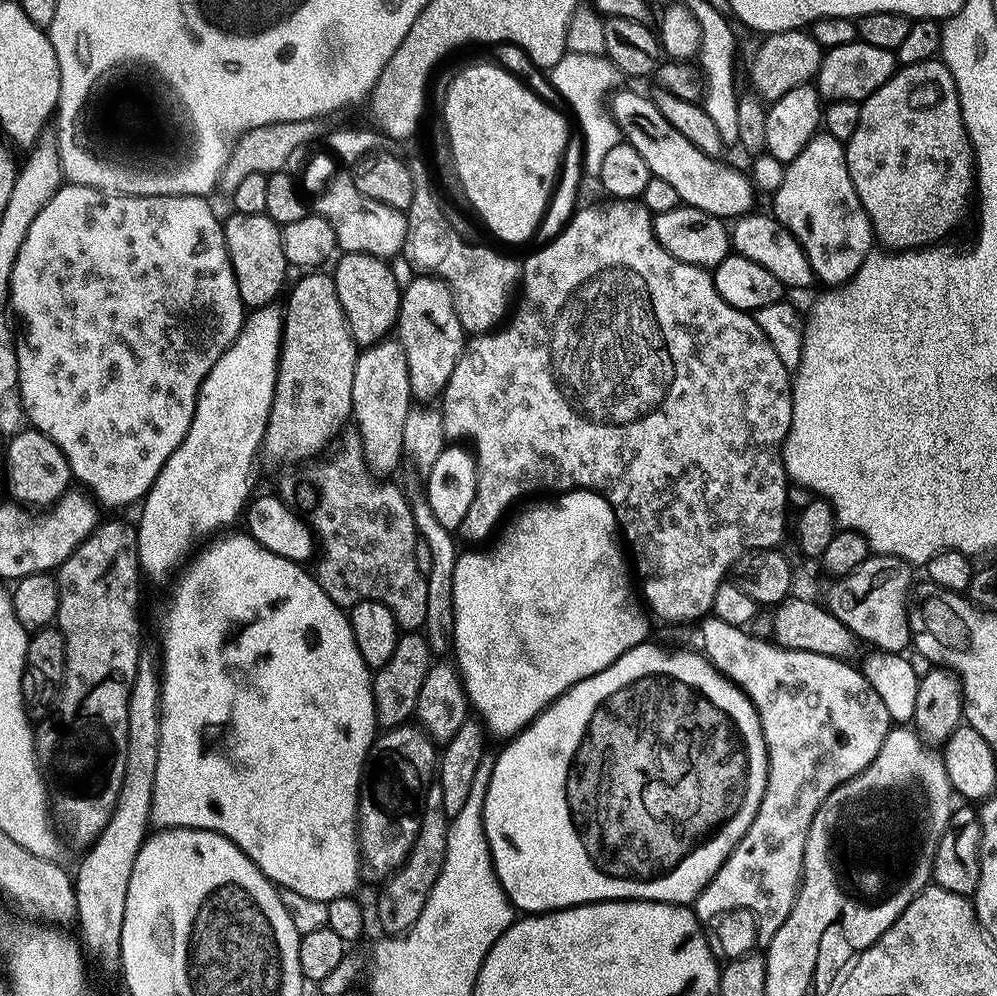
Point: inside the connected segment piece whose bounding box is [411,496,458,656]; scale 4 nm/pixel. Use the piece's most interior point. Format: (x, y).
(438, 627)

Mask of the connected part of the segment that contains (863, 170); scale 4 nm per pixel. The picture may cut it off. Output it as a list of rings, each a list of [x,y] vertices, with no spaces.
[[[933,58],[926,62],[917,64],[905,64],[897,67],[895,74],[885,84],[878,86],[874,94],[870,94],[860,104],[860,117],[858,126],[853,130],[852,137],[846,142],[844,149],[846,162],[850,170],[850,178],[854,182],[854,190],[866,210],[866,214],[872,223],[872,230],[877,241],[880,240],[885,249],[888,250],[911,250],[913,248],[927,248],[937,242],[948,238],[948,235],[959,226],[968,212],[968,207],[974,204],[974,157],[972,144],[968,140],[968,131],[964,129],[964,119],[960,109],[960,99],[954,78],[950,74],[944,61]]]

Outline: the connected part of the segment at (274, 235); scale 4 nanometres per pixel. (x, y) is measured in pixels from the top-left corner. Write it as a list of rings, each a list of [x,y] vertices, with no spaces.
[[[233,211],[229,220],[223,221],[224,241],[228,257],[234,270],[234,278],[238,282],[238,294],[242,298],[245,309],[255,310],[267,308],[273,303],[276,295],[286,288],[284,279],[290,273],[290,265],[286,254],[282,254],[281,225],[265,216],[264,213],[242,214]]]

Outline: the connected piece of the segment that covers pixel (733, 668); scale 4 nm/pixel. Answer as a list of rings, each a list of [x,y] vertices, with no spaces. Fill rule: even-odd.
[[[715,618],[705,619],[700,626],[700,636],[704,639],[703,655],[708,657],[712,665],[726,679],[737,684],[752,699],[752,704],[760,718],[766,750],[768,751],[768,782],[762,802],[758,806],[758,814],[754,818],[754,822],[750,822],[746,834],[736,843],[734,850],[726,858],[726,862],[722,862],[722,866],[716,871],[714,878],[701,890],[700,895],[694,901],[695,914],[700,919],[700,925],[704,927],[704,931],[708,933],[708,944],[713,952],[724,958],[735,958],[745,956],[748,953],[755,953],[757,950],[767,949],[768,943],[772,941],[778,930],[778,926],[782,926],[782,922],[786,922],[786,918],[796,901],[796,894],[800,890],[800,882],[804,875],[804,851],[808,841],[808,831],[814,822],[814,814],[822,806],[824,799],[839,784],[844,784],[850,778],[854,778],[862,770],[866,770],[866,766],[870,766],[870,762],[874,762],[874,758],[878,758],[878,750],[882,750],[882,742],[886,742],[894,722],[890,718],[886,702],[882,702],[882,698],[878,698],[874,686],[870,686],[870,682],[866,682],[863,671],[859,667],[853,666],[849,661],[835,660],[833,656],[814,654],[806,650],[783,648],[781,644],[777,644],[771,639],[768,639],[769,641],[759,640],[758,637],[751,636],[751,631],[735,628]]]

